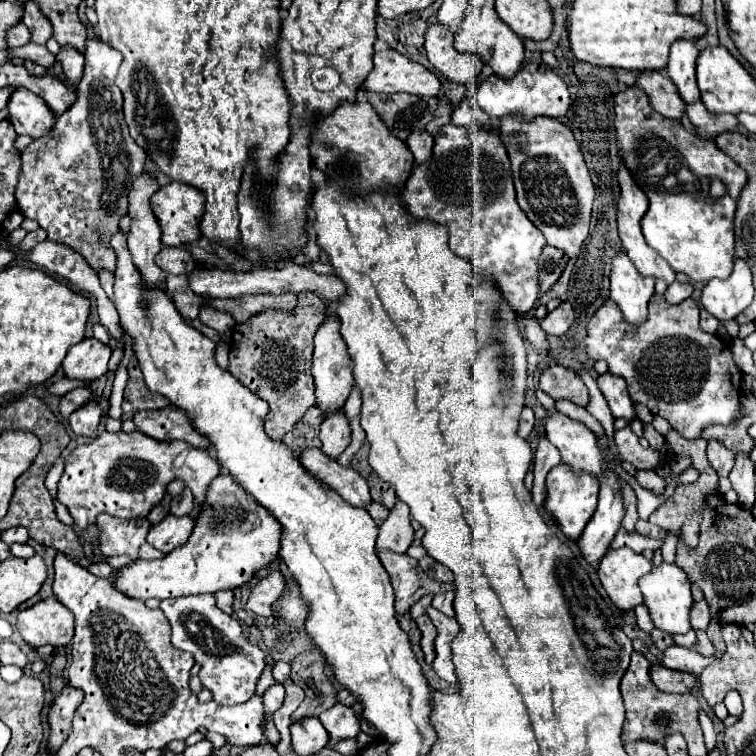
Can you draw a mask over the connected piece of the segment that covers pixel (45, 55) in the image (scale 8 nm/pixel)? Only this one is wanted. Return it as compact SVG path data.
M26 44L26 46L20 46L20 48L8 48L8 58L14 60L14 58L20 58L20 62L26 62L26 60L32 60L44 68L50 68L54 66L56 58L54 54L50 54L46 50L46 46L38 46L38 44Z

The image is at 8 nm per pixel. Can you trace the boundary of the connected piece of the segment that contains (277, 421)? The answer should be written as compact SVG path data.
M300 292L292 312L264 310L244 324L236 324L230 342L230 372L256 396L270 404L264 430L272 440L282 440L286 432L316 402L314 380L310 374L314 334L328 316L324 300L312 292Z

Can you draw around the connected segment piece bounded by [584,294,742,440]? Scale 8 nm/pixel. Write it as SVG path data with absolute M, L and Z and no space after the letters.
M654 294L648 304L648 320L640 328L632 328L630 324L624 324L624 318L620 316L616 304L608 300L588 322L588 334L584 340L586 354L592 360L606 360L608 370L614 376L622 376L626 380L634 402L644 404L652 414L668 420L668 424L686 440L700 438L702 430L712 424L732 426L742 416L742 372L732 360L730 346L718 334L708 334L700 328L698 312L700 306L692 298L672 306L664 300L664 296Z

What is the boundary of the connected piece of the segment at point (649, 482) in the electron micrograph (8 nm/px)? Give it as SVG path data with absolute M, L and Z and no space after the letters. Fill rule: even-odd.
M639 470L636 474L636 480L638 483L656 494L662 494L664 492L664 478L659 476L654 470Z

